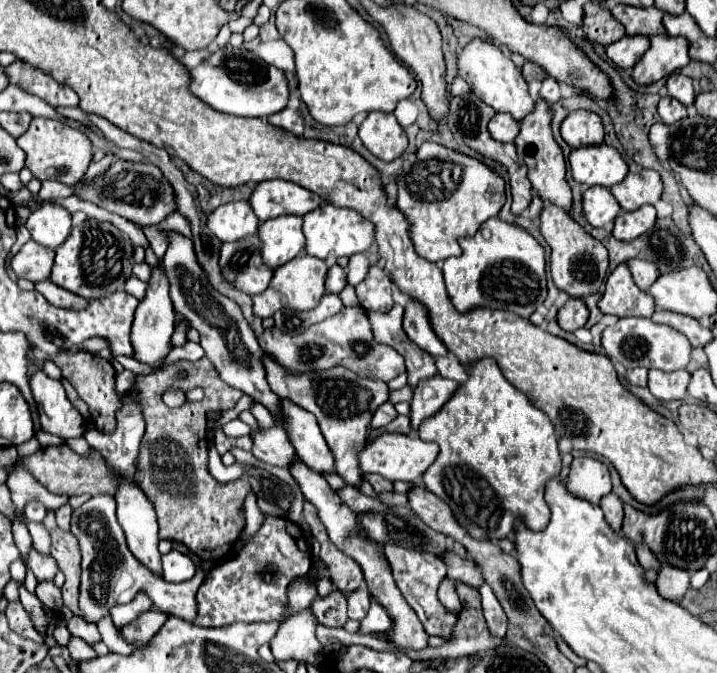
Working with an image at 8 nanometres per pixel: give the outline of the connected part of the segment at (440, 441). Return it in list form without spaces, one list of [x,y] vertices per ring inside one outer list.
[[[493,359],[477,361],[467,369],[467,373],[469,381],[453,393],[439,413],[423,421],[419,427],[419,437],[423,441],[433,441],[439,445],[439,455],[423,473],[423,483],[451,507],[457,523],[473,539],[483,539],[497,545],[501,539],[515,535],[517,521],[525,523],[531,531],[541,531],[547,527],[551,511],[545,503],[545,485],[547,481],[559,477],[563,463],[549,417],[531,405],[527,395],[503,377]]]

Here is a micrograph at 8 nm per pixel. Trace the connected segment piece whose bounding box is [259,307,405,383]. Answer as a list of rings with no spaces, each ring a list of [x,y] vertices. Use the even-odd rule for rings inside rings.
[[[343,307],[341,313],[311,325],[305,331],[305,337],[291,337],[279,329],[265,329],[265,333],[259,337],[259,345],[263,347],[273,361],[279,365],[285,365],[291,373],[307,373],[307,371],[323,371],[333,369],[337,365],[345,365],[345,369],[379,381],[391,381],[393,377],[401,375],[405,371],[405,365],[401,361],[401,355],[395,349],[389,349],[389,345],[381,345],[373,339],[371,325],[367,319],[367,313],[363,307]]]

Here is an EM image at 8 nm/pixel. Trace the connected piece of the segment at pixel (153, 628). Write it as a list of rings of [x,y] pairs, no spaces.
[[[145,611],[135,621],[121,627],[119,631],[127,643],[133,643],[133,641],[145,641],[147,643],[161,629],[163,623],[165,623],[165,613]]]

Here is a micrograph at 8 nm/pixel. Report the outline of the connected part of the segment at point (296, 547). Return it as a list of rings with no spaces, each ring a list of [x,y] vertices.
[[[265,517],[265,523],[243,549],[229,561],[219,563],[207,575],[197,591],[199,615],[195,625],[225,627],[237,621],[273,621],[287,611],[289,583],[305,575],[311,568],[312,557],[303,531],[285,517]]]

